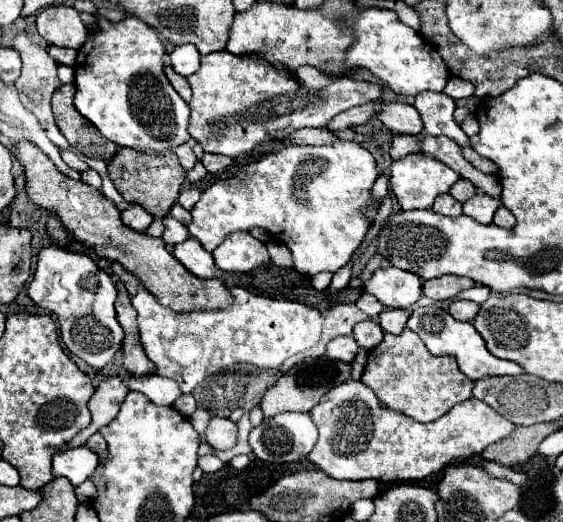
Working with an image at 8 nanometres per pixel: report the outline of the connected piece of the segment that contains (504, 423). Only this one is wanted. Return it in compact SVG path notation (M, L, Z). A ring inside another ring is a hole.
M354 379L330 389L310 415L320 437L308 459L334 479L354 481L418 481L456 459L482 453L488 445L512 437L512 429L516 429L512 421L474 397L432 423L418 423L400 411L380 407L372 389Z

